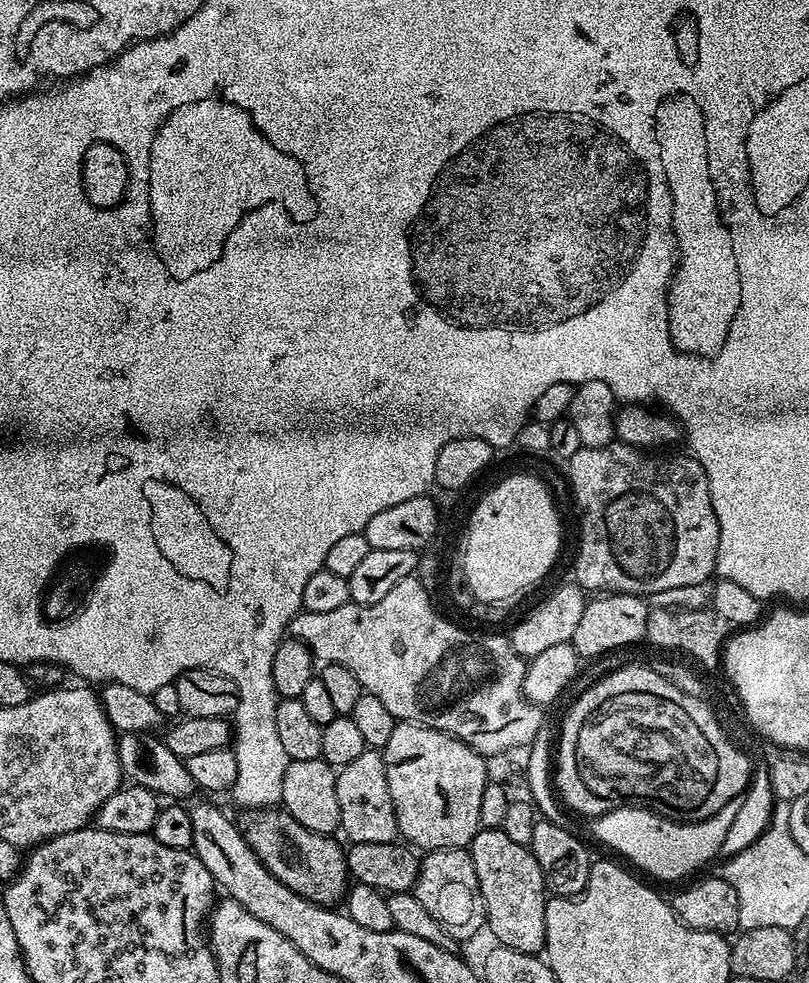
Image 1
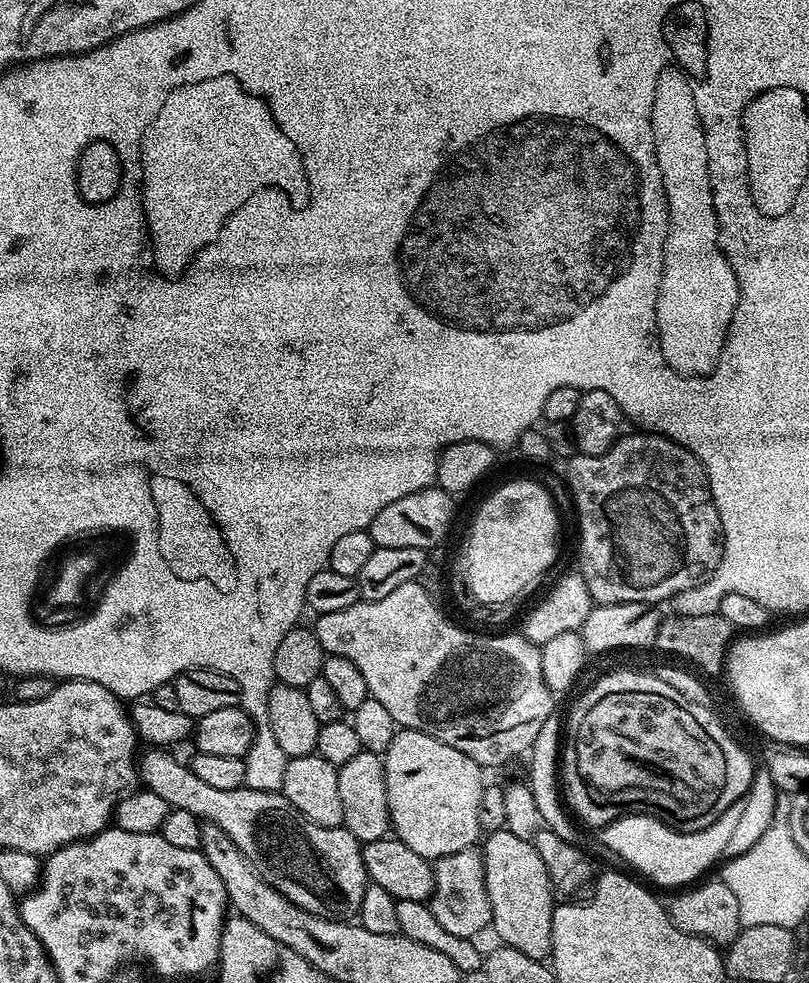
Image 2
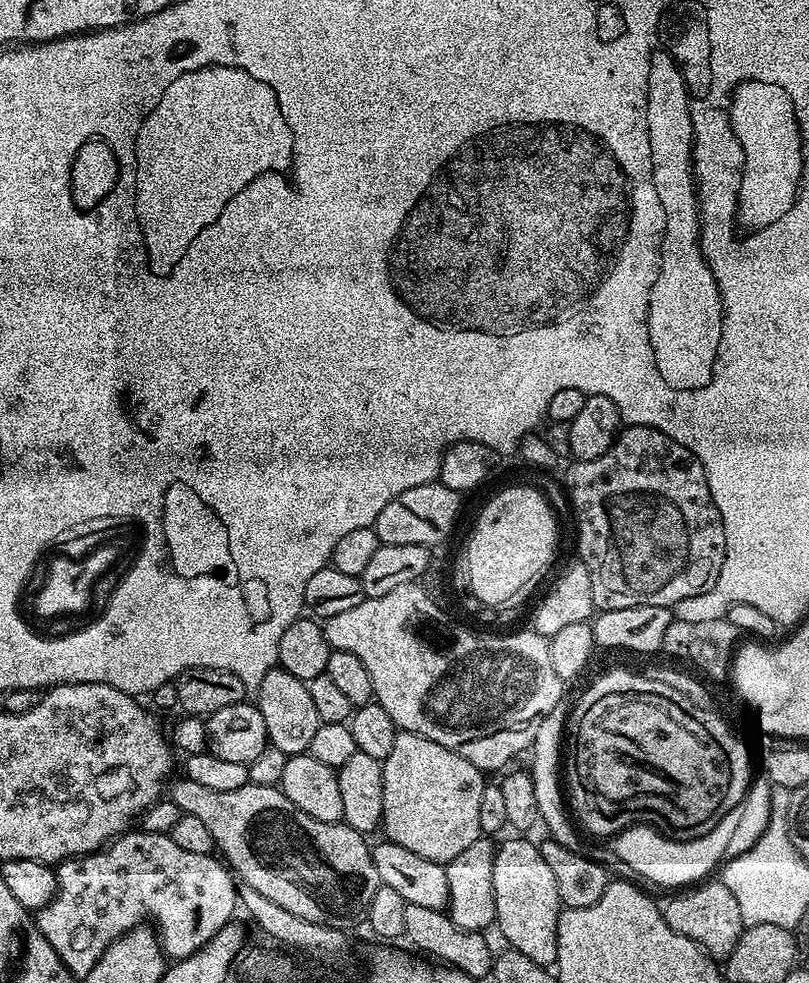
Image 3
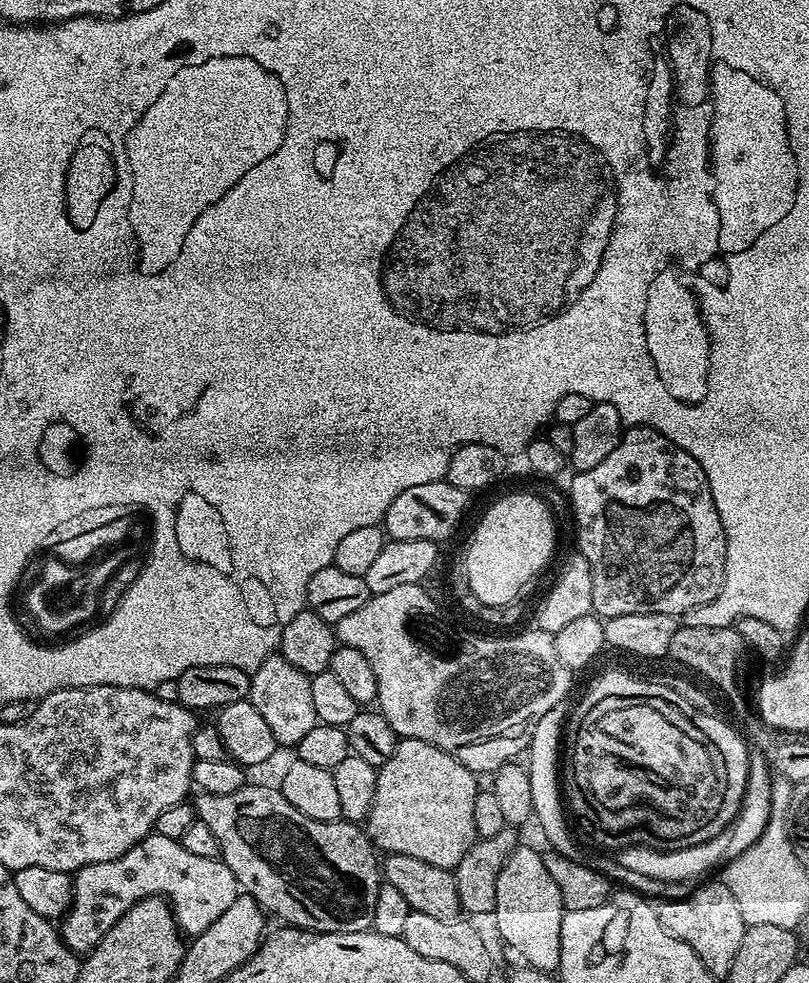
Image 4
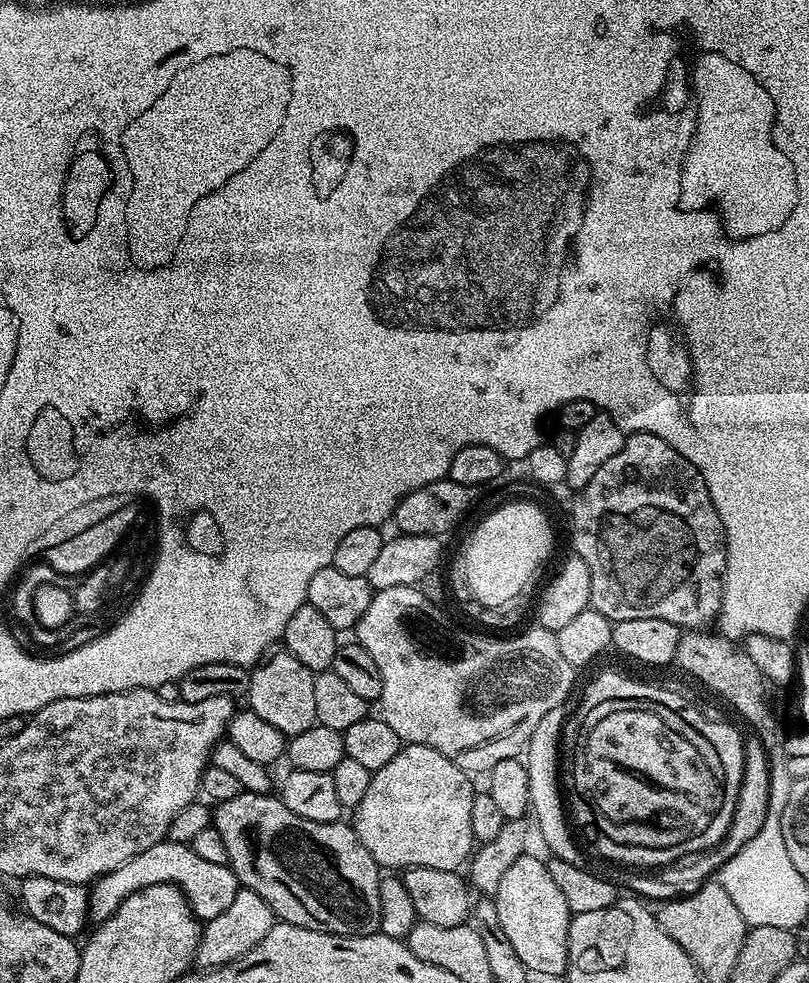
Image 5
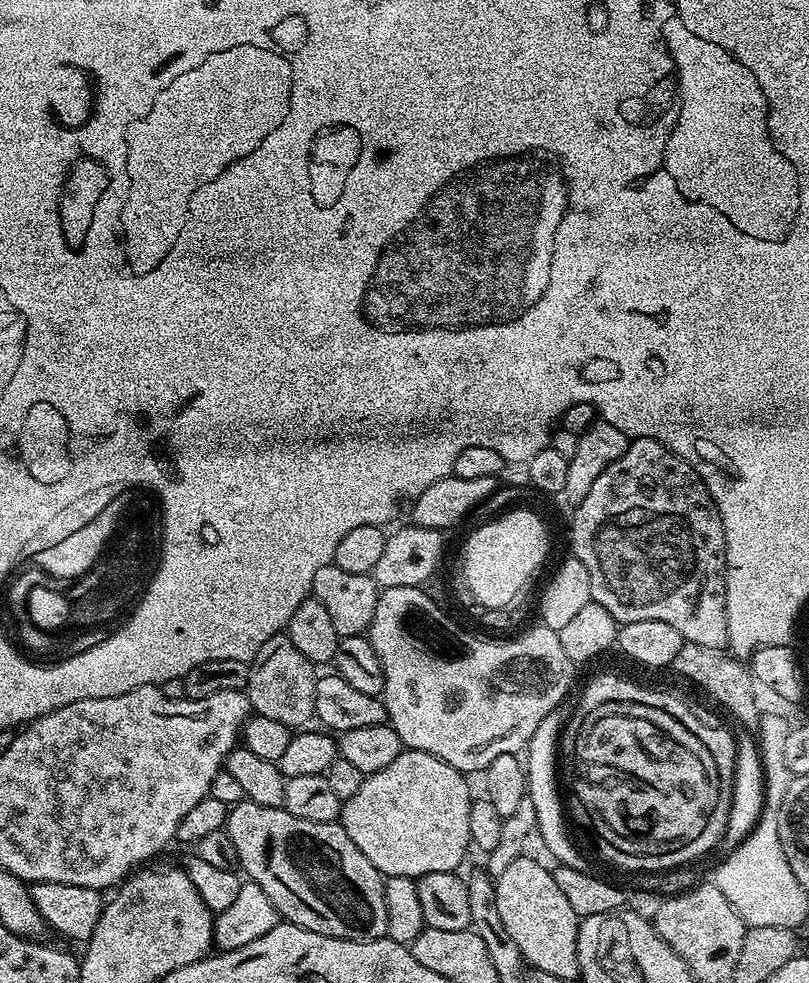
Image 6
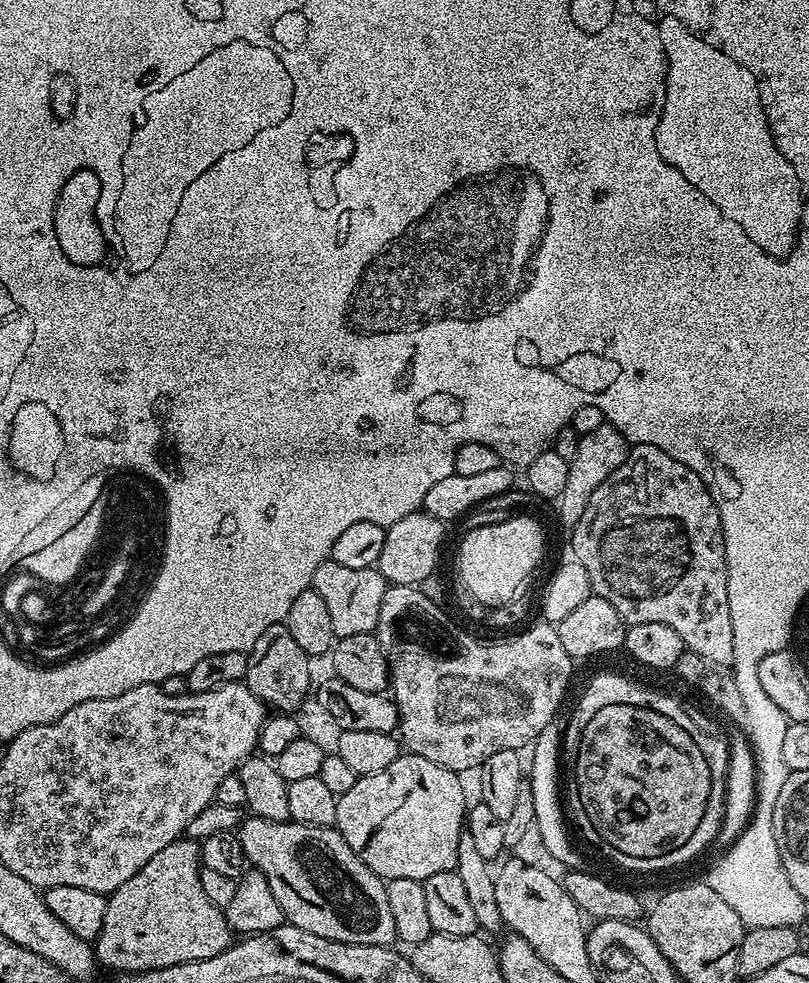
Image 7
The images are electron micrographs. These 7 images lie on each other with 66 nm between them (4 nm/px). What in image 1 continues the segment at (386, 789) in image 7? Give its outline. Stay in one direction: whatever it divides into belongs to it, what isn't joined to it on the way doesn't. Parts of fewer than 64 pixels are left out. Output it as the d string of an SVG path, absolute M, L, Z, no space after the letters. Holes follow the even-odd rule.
M407 722L397 723L394 734L390 734L390 742L386 742L382 749L382 755L386 782L390 782L390 798L394 798L399 835L405 836L403 839L417 849L468 848L481 829L478 809L482 806L482 790L489 784L485 757L450 734L427 728L424 724Z

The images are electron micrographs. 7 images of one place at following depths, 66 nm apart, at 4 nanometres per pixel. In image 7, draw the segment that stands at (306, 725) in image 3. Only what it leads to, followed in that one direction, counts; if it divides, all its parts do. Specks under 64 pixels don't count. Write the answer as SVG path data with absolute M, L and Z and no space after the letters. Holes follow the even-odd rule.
M287 623L275 624L263 632L254 642L252 651L247 653L248 669L243 678L243 683L248 689L269 709L280 714L292 714L304 704L304 699L309 699L312 684L313 661L298 646L288 629Z

